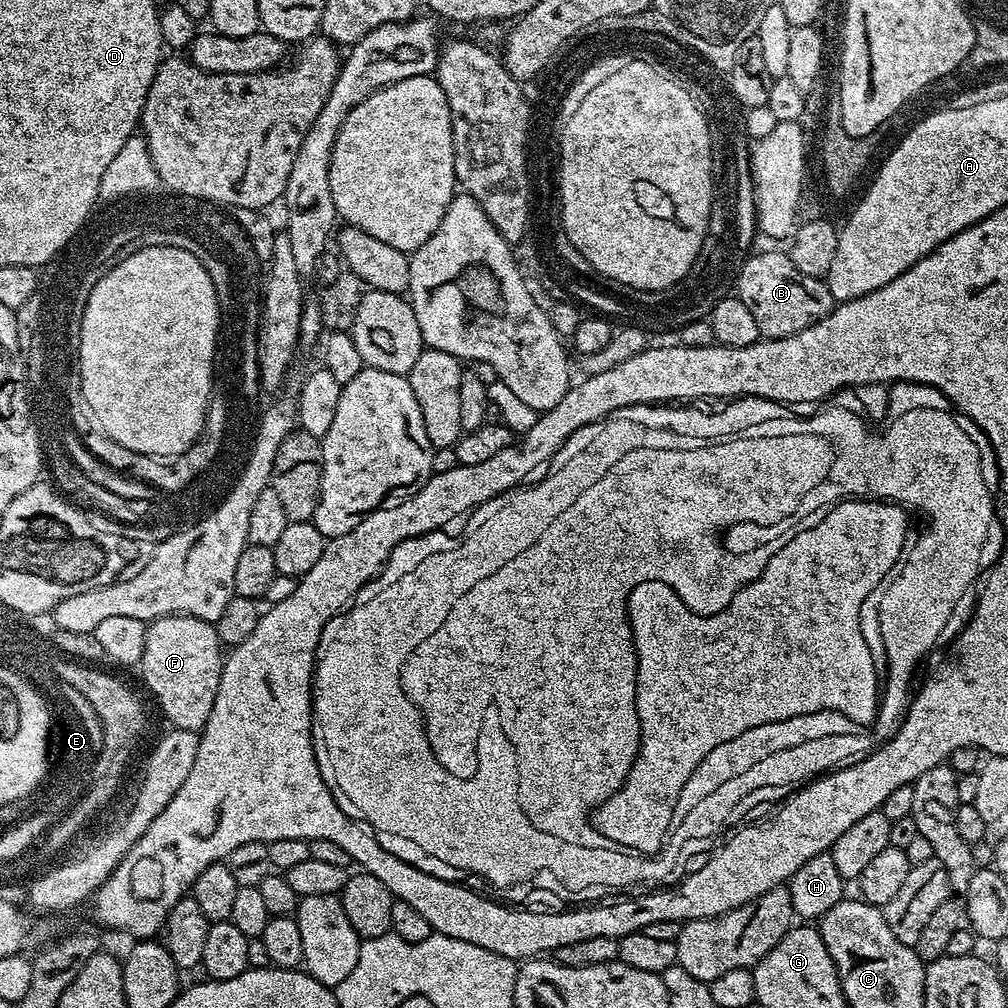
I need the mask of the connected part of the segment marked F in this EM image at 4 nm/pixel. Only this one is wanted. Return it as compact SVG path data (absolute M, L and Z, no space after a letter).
M163 616L147 625L144 656L138 665L172 728L199 733L214 710L225 657L215 623L193 616Z

